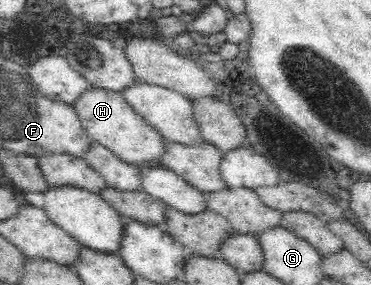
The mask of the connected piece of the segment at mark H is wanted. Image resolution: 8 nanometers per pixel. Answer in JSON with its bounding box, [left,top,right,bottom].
[72,86,164,165]

